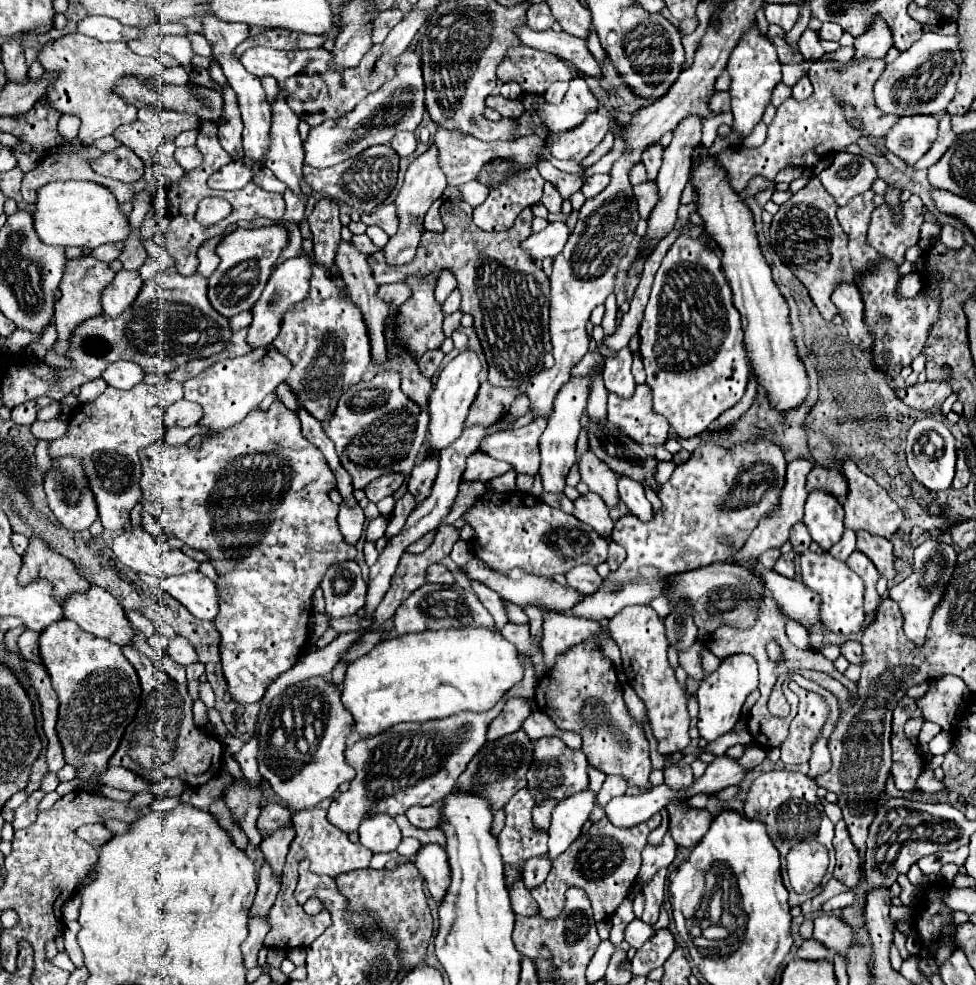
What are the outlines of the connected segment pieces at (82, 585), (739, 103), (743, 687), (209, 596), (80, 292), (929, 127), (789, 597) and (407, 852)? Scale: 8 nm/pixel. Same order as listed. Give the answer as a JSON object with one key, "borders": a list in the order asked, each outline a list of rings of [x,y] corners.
{"borders":[[[[33,536],[29,538],[29,546],[23,554],[21,582],[31,582],[39,576],[53,582],[57,602],[63,602],[63,598],[71,592],[85,592],[89,588],[89,582],[85,582],[69,558],[57,554],[43,538]]],[[[757,22],[751,24],[751,28],[741,36],[739,44],[733,48],[727,62],[727,72],[731,76],[729,94],[731,94],[731,112],[735,116],[731,128],[747,136],[753,130],[753,126],[761,122],[765,106],[769,104],[771,98],[771,90],[781,80],[781,62],[777,58],[777,48],[773,46],[767,34],[761,34]]],[[[733,654],[733,656],[723,658],[721,666],[713,674],[705,676],[699,684],[699,690],[697,690],[697,700],[699,700],[697,728],[699,728],[699,734],[707,742],[713,742],[715,738],[727,734],[733,728],[733,724],[737,722],[745,698],[757,688],[757,684],[759,684],[759,676],[757,676],[757,662],[753,656]]],[[[199,570],[167,576],[163,578],[161,586],[165,592],[177,598],[195,618],[213,620],[217,616],[219,604],[215,584]]],[[[83,254],[79,260],[69,260],[67,262],[67,270],[65,270],[65,278],[61,280],[61,300],[57,302],[55,306],[55,328],[57,328],[57,342],[53,344],[53,350],[57,356],[67,356],[69,350],[71,350],[71,338],[73,338],[73,332],[75,328],[93,318],[93,316],[99,316],[103,314],[103,308],[101,308],[101,292],[109,286],[109,282],[113,282],[115,274],[113,270],[109,268],[109,264],[105,262],[99,262],[95,260],[93,256],[89,254]]],[[[903,116],[887,134],[887,150],[913,166],[935,142],[937,120],[933,116]]],[[[761,570],[761,578],[765,578],[765,588],[773,592],[773,598],[789,614],[793,620],[801,622],[811,636],[813,650],[819,650],[823,644],[821,636],[821,618],[817,614],[817,594],[809,590],[805,584],[789,580],[773,570]]],[[[403,838],[401,844],[399,844],[399,848],[397,848],[397,852],[401,856],[413,856],[419,850],[419,846],[421,846],[419,840],[415,840],[415,838]]]]}

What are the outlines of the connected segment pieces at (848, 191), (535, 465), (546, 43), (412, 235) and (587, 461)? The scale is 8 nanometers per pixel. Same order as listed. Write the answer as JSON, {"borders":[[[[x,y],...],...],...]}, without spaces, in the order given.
{"borders":[[[[837,152],[829,168],[819,174],[821,184],[839,206],[845,206],[857,194],[869,190],[877,178],[877,166],[867,156]]],[[[539,418],[523,428],[495,432],[483,440],[481,452],[491,454],[495,460],[511,462],[515,472],[537,474],[541,462],[539,438],[546,426],[546,418]]],[[[529,26],[519,28],[517,36],[521,38],[521,42],[525,46],[551,52],[551,54],[575,64],[587,76],[601,74],[601,66],[593,58],[591,50],[587,48],[587,40],[585,38],[577,38],[577,36],[571,36],[567,32],[555,32],[555,30],[535,32]]],[[[431,144],[427,152],[423,152],[421,156],[417,156],[409,164],[407,174],[405,174],[405,182],[395,198],[395,204],[399,210],[399,232],[395,236],[391,236],[387,246],[383,248],[389,264],[405,264],[413,258],[417,244],[419,244],[419,238],[423,234],[423,216],[429,210],[431,202],[443,194],[445,186],[447,186],[447,180],[445,180],[441,166],[439,166],[439,150],[435,144]]],[[[589,448],[579,458],[579,472],[589,490],[599,494],[609,508],[617,504],[617,474],[609,470],[609,466],[605,466],[605,462],[601,462]]]]}

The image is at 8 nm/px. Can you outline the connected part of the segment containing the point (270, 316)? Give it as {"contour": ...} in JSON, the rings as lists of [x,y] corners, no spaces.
{"contour":[[[301,254],[301,256],[295,256],[295,258],[289,258],[285,260],[283,264],[279,264],[271,278],[267,280],[267,286],[261,294],[261,298],[255,302],[253,306],[253,322],[249,326],[249,342],[253,342],[253,348],[257,346],[263,346],[263,344],[269,344],[273,342],[273,338],[279,334],[281,330],[281,322],[283,322],[283,316],[301,300],[307,298],[309,294],[309,278],[311,278],[311,258],[307,254]]]}

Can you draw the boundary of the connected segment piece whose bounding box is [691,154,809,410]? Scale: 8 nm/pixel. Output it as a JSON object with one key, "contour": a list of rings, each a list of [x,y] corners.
{"contour":[[[701,154],[699,164],[693,166],[693,188],[699,192],[699,214],[703,216],[705,232],[719,244],[723,258],[721,268],[727,276],[727,282],[733,290],[733,304],[741,314],[743,330],[745,330],[745,350],[751,360],[753,374],[757,382],[767,390],[771,404],[777,410],[791,410],[799,406],[807,396],[807,374],[797,358],[791,326],[789,326],[789,308],[771,278],[771,270],[759,250],[757,234],[753,228],[753,216],[749,208],[743,204],[737,192],[731,190],[723,168]]]}

